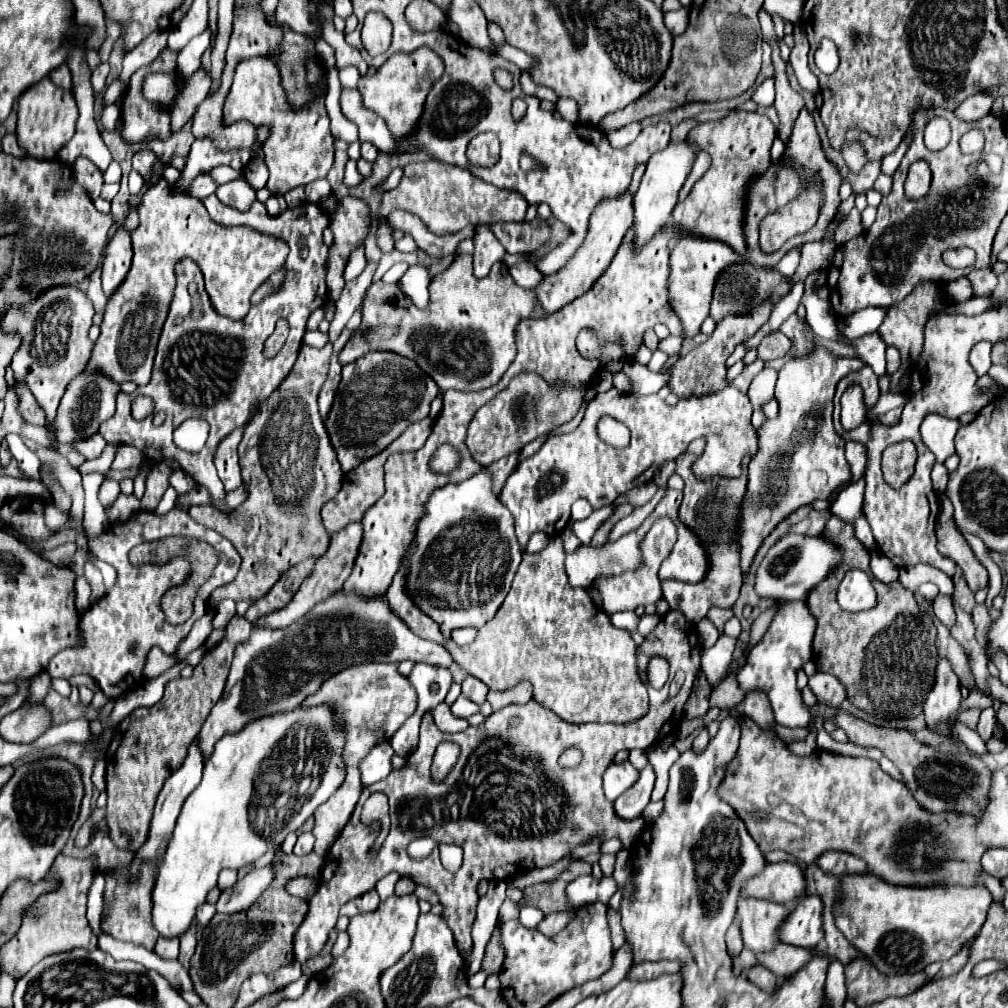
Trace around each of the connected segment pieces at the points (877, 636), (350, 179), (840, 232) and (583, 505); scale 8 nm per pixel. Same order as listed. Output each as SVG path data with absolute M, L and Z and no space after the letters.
M826 579L822 587L814 587L808 607L818 621L814 635L816 671L834 675L846 687L846 699L880 719L914 717L922 713L922 703L934 683L934 667L938 661L936 627L928 613L922 613L914 601L914 593L894 581L884 585L874 579L878 605L866 613L846 613L836 601L836 579Z
M348 159L346 169L344 169L344 185L346 187L356 187L356 181L362 181L362 175L356 169L356 161Z
M854 207L848 213L848 217L840 223L840 227L836 229L836 243L842 245L842 243L846 243L846 241L850 241L850 239L854 239L858 235L862 235L862 231L864 229L860 227L860 211Z
M578 499L571 507L571 519L574 521L586 519L590 513L592 513L592 505L588 501L584 501L584 499Z

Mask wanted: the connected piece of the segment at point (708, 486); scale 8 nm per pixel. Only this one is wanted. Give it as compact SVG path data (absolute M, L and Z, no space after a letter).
M696 439L690 443L686 453L682 453L676 459L676 473L684 481L684 499L680 505L680 519L684 525L694 529L696 535L700 535L702 545L706 547L710 555L710 569L702 583L682 583L682 581L662 581L662 597L668 601L670 609L680 609L686 619L692 623L700 623L708 609L712 607L732 607L738 599L740 587L742 587L742 575L740 575L740 555L736 545L736 525L738 525L738 509L740 501L746 493L747 466L750 457L743 458L744 471L736 479L716 479L716 481L696 481L694 473L690 471L694 459L698 459L704 451L706 441Z

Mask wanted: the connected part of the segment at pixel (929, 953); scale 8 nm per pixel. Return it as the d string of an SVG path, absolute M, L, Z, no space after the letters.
M872 873L856 875L856 879L852 875L844 877L842 889L844 889L844 901L850 917L846 919L846 927L840 927L840 931L884 975L900 975L900 973L912 975L924 971L924 967L934 961L950 959L978 935L992 903L990 893L984 885L958 887L948 883L934 883L928 887L902 887L902 885L890 885Z

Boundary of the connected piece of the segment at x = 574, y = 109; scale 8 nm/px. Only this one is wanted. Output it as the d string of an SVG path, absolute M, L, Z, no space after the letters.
M558 99L556 111L558 111L558 113L562 115L562 119L566 119L568 123L576 123L576 121L578 121L578 103L574 103L574 99Z

